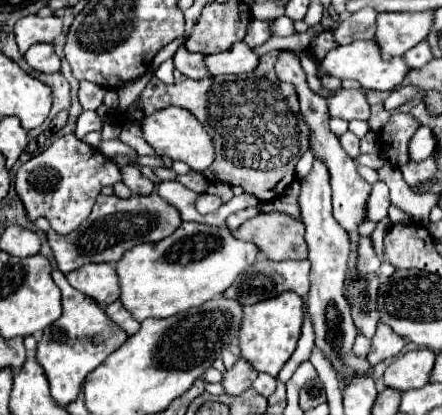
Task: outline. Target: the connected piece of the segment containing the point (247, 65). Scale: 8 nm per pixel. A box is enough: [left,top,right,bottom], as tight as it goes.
[205,42,259,76]

